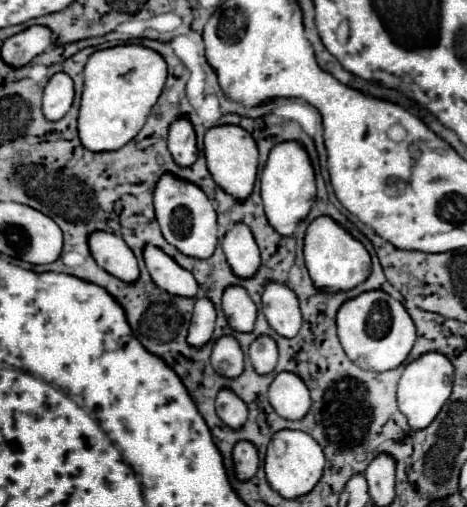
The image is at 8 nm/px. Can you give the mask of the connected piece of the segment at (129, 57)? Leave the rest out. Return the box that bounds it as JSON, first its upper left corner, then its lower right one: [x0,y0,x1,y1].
[79,44,167,150]

